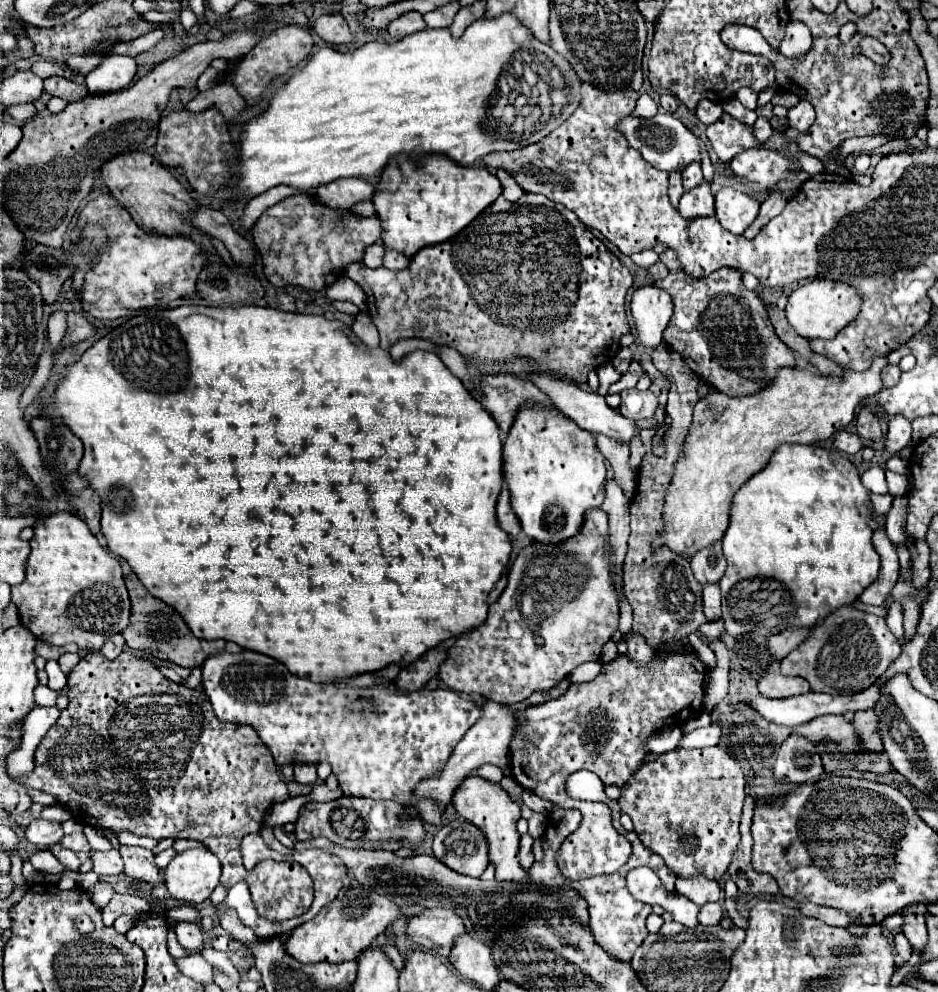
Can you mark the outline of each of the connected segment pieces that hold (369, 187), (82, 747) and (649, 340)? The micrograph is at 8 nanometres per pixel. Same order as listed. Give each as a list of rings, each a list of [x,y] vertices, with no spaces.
[[[350,177],[334,181],[330,185],[322,185],[316,195],[320,201],[326,201],[326,205],[330,205],[332,209],[354,209],[354,205],[372,199],[374,185],[364,179]]]
[[[122,651],[114,661],[102,657],[102,653],[88,653],[80,659],[80,663],[72,669],[72,673],[68,675],[68,707],[62,711],[62,715],[58,717],[58,721],[48,729],[48,733],[44,735],[44,739],[40,741],[36,755],[34,755],[34,771],[26,777],[26,783],[34,789],[40,789],[44,793],[54,795],[70,813],[74,819],[78,819],[84,825],[92,825],[92,827],[104,827],[110,831],[130,831],[134,835],[146,835],[152,839],[164,839],[164,837],[184,837],[184,839],[196,839],[200,843],[204,843],[222,863],[222,879],[220,883],[224,883],[226,887],[234,885],[234,881],[244,879],[248,873],[242,865],[242,855],[240,855],[240,843],[242,837],[248,833],[258,833],[266,813],[272,809],[274,803],[282,803],[290,797],[286,783],[278,777],[278,769],[274,765],[272,753],[266,749],[264,745],[264,759],[262,759],[262,741],[260,737],[254,733],[254,729],[250,729],[248,725],[230,725],[230,723],[222,723],[218,721],[218,717],[212,711],[212,705],[206,697],[204,691],[198,689],[188,689],[184,683],[180,683],[178,687],[174,683],[170,683],[168,679],[148,679],[148,673],[156,673],[156,667],[140,657],[130,657],[128,651]]]
[[[644,285],[632,295],[632,317],[638,331],[638,343],[654,351],[664,341],[664,329],[672,317],[672,299],[654,285]]]

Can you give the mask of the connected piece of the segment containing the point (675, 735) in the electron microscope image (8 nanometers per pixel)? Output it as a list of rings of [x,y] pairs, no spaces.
[[[672,727],[672,729],[662,729],[658,733],[654,733],[654,737],[650,739],[650,751],[652,753],[664,753],[664,751],[672,751],[678,747],[678,741],[682,737],[680,727]]]

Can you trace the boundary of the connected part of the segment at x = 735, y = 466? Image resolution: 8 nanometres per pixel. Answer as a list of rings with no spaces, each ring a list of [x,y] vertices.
[[[876,353],[872,357],[872,365],[866,371],[854,371],[842,367],[842,375],[814,375],[798,365],[778,367],[776,377],[770,381],[770,385],[754,395],[728,397],[726,393],[712,391],[706,397],[702,397],[694,405],[694,421],[686,437],[684,461],[678,463],[666,493],[666,505],[664,505],[666,527],[660,533],[660,537],[654,541],[654,547],[666,543],[670,549],[674,549],[676,553],[684,553],[690,559],[696,553],[696,549],[712,545],[714,541],[722,539],[730,521],[732,497],[736,495],[736,491],[742,487],[744,481],[748,481],[760,469],[764,469],[766,459],[770,459],[774,449],[782,443],[812,445],[848,427],[856,417],[856,409],[860,407],[860,403],[866,397],[876,395],[878,389],[882,389],[880,371],[886,365],[888,365],[888,355]]]

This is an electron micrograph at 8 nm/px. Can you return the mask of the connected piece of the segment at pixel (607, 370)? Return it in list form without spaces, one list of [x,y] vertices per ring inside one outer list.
[[[604,363],[604,365],[598,369],[598,377],[600,377],[600,389],[598,389],[598,393],[600,393],[600,395],[606,395],[608,389],[610,389],[610,385],[620,379],[620,373],[612,367],[612,363]]]

